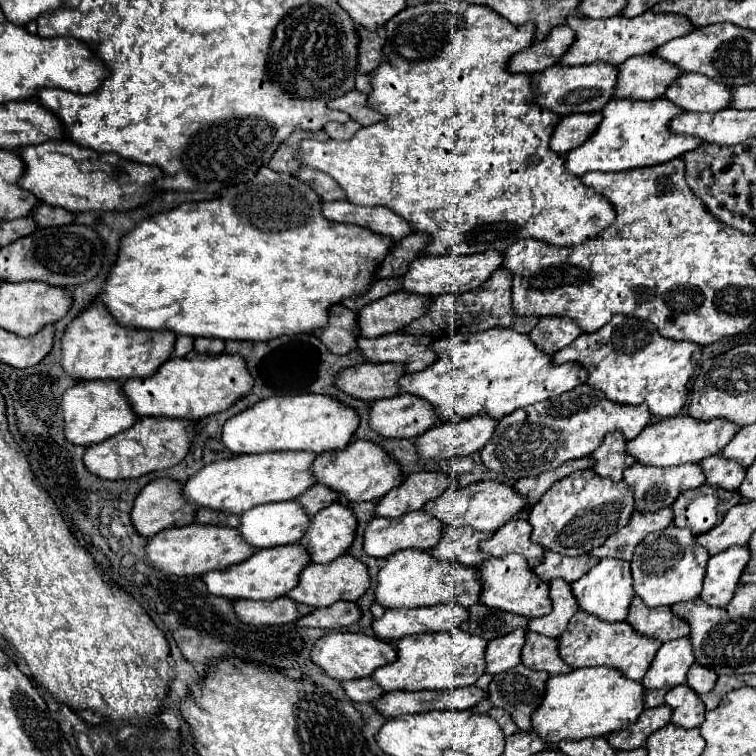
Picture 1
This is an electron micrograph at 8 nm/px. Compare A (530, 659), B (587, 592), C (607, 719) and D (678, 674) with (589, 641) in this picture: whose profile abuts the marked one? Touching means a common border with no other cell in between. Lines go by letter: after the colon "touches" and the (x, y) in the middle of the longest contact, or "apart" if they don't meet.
A: touches (561, 658)
B: touches (600, 618)
C: touches (610, 667)
D: touches (651, 662)

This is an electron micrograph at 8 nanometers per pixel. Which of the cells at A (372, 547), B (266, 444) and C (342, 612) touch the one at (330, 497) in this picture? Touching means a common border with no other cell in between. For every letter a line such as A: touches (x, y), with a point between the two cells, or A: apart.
A: apart
B: apart
C: apart

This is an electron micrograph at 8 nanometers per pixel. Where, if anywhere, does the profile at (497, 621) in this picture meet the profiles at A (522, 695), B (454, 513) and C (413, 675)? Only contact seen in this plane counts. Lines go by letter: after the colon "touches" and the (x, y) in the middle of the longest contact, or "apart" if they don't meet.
A: apart
B: apart
C: touches (474, 632)

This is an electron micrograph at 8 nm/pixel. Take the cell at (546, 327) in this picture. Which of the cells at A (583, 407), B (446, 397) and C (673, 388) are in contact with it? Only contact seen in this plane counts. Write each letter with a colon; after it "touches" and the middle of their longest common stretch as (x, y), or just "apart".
A: apart
B: touches (538, 347)
C: touches (568, 343)

